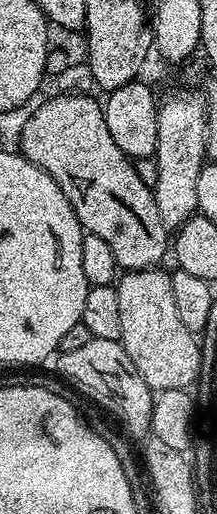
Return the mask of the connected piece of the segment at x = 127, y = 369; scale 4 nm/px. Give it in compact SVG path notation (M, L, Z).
M90 339L88 345L83 345L80 349L63 351L57 359L57 374L74 391L83 391L88 398L95 399L104 410L111 411L120 422L126 423L128 434L142 435L141 437L151 434L155 392L151 391L144 377L140 377L136 365L132 365L132 357L128 357L121 342Z

